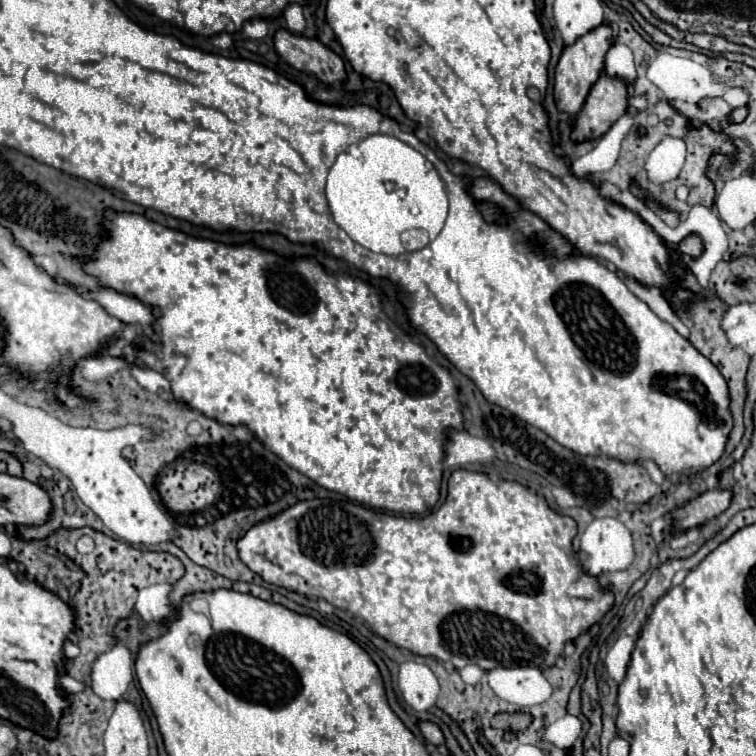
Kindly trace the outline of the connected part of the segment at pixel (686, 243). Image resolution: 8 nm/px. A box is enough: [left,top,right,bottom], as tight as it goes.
[679,234,703,258]

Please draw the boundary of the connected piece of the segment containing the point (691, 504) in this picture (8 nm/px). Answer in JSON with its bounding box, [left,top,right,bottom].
[675,488,733,528]

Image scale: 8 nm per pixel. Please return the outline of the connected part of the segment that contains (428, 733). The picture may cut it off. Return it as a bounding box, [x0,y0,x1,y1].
[419,722,445,744]

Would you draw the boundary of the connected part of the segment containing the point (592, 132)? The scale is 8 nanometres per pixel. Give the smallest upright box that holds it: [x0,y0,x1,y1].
[573,74,629,140]

